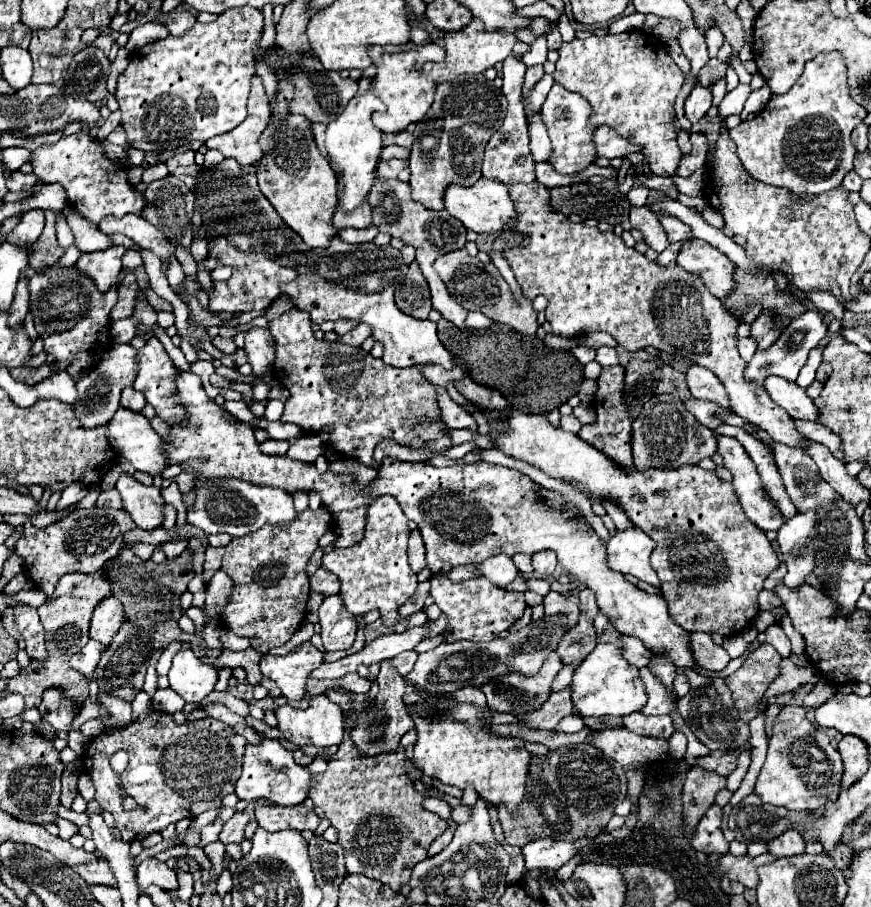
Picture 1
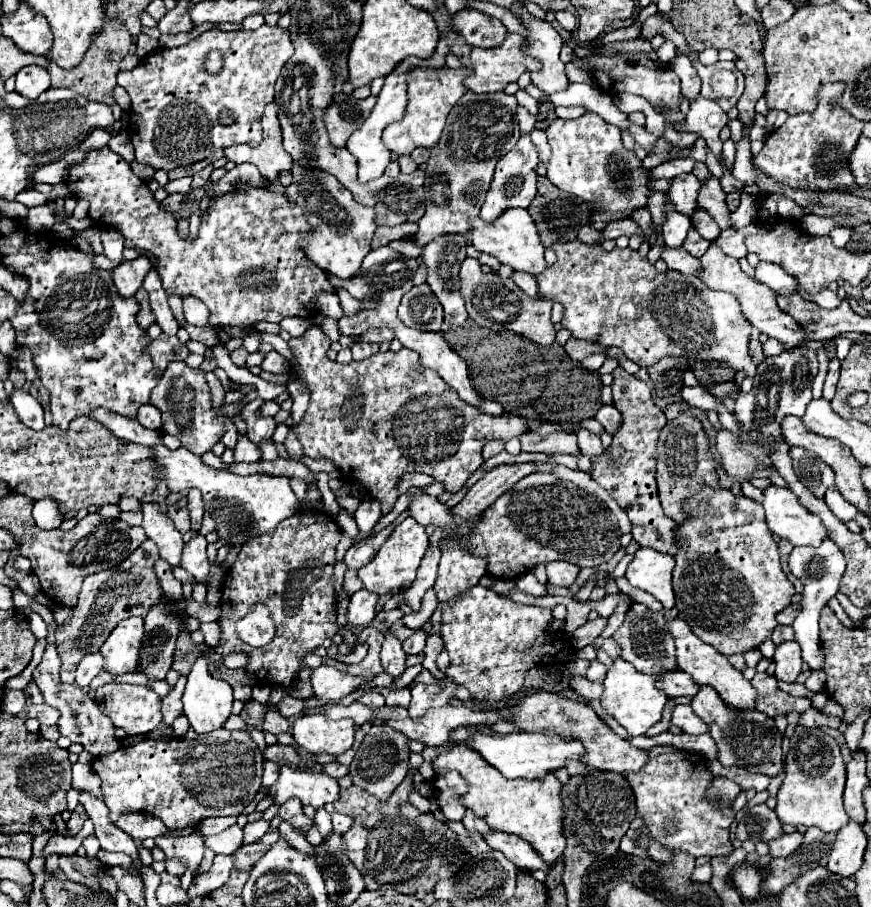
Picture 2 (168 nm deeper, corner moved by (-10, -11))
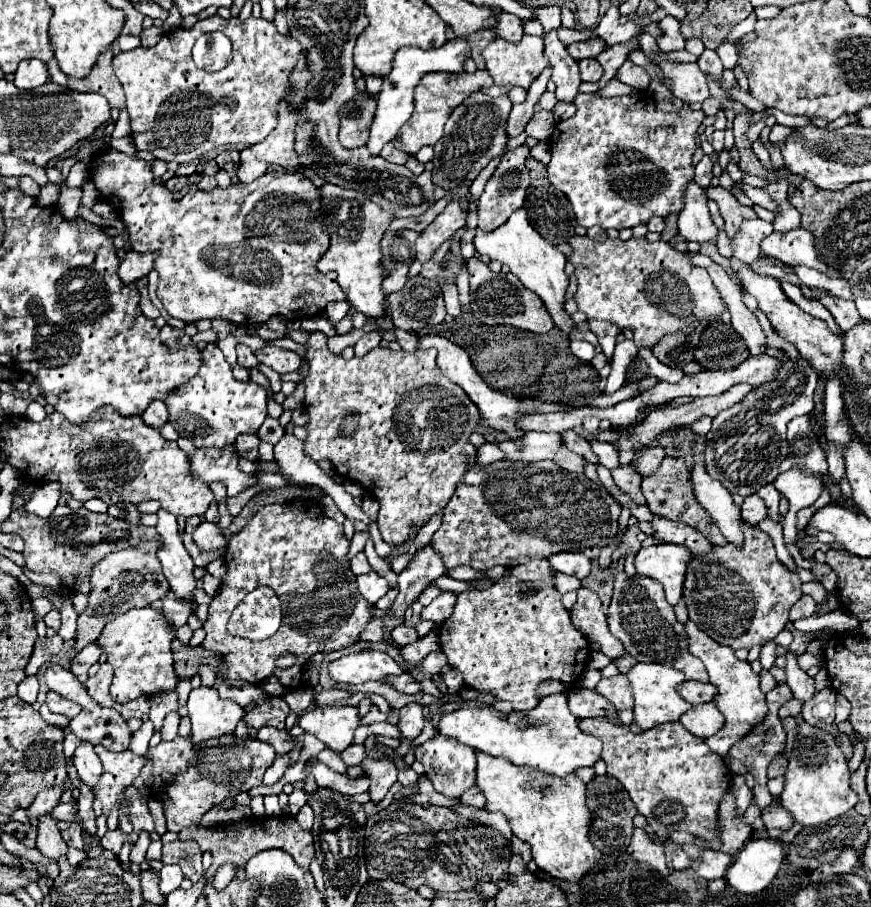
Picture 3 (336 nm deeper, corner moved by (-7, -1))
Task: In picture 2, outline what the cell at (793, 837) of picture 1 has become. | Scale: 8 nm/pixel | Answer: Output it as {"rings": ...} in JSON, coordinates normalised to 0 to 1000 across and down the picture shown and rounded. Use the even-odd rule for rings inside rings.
{"rings":[[[910,916],[910,918],[904,918],[904,921],[897,921],[894,925],[887,925],[883,929],[883,940],[887,945],[904,945],[908,943],[913,936],[917,936],[922,927],[922,921],[917,916]]]}

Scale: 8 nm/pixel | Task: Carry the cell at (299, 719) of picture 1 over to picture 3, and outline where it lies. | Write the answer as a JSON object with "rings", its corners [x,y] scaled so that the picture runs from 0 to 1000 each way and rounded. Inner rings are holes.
{"rings":[[[372,779],[372,782],[356,782],[344,793],[342,799],[365,813],[386,830],[393,830],[402,819],[404,810],[411,802],[411,782],[409,779]]]}

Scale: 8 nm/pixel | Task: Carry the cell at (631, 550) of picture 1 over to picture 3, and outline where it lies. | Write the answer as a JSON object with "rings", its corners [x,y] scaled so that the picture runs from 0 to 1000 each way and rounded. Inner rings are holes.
{"rings":[[[758,599],[749,603],[737,603],[730,610],[728,625],[737,636],[753,638],[762,645],[762,656],[769,667],[776,667],[783,658],[783,643],[792,610],[785,601]]]}

